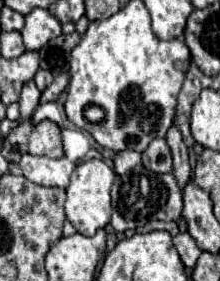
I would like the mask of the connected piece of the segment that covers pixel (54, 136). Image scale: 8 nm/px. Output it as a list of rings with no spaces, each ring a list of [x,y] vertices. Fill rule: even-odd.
[[[49,119],[37,123],[29,139],[29,153],[45,157],[63,157],[61,127]]]

